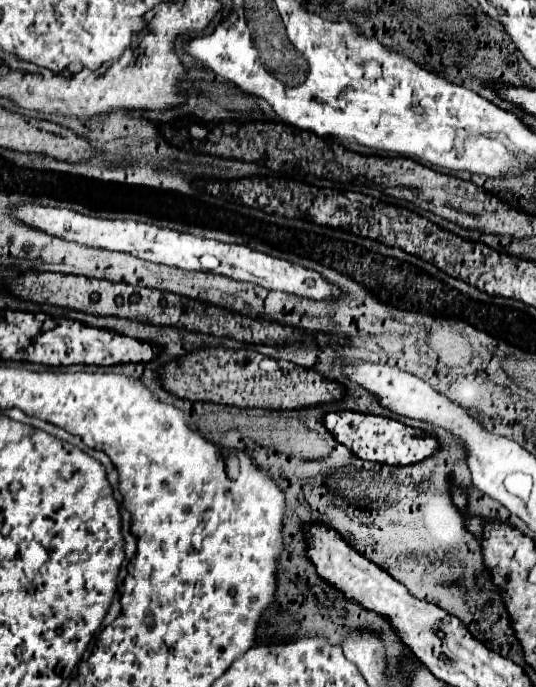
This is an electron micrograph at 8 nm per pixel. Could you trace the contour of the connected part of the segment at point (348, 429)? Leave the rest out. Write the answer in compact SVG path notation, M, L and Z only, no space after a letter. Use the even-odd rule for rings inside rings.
M343 410L343 412L327 412L321 422L339 444L347 446L361 460L407 466L407 464L415 464L415 462L431 456L439 448L439 442L435 438L423 434L421 430L409 428L393 418Z

